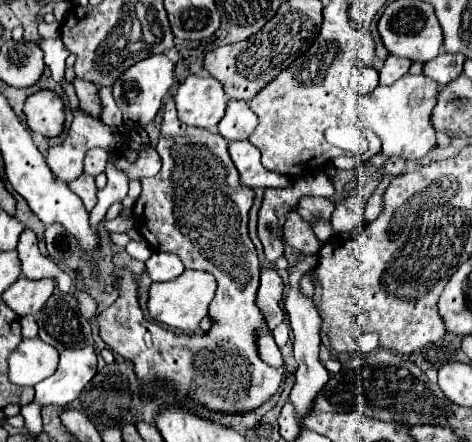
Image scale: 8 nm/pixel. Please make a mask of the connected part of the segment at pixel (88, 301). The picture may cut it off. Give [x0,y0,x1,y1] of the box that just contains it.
[73,291,95,319]

